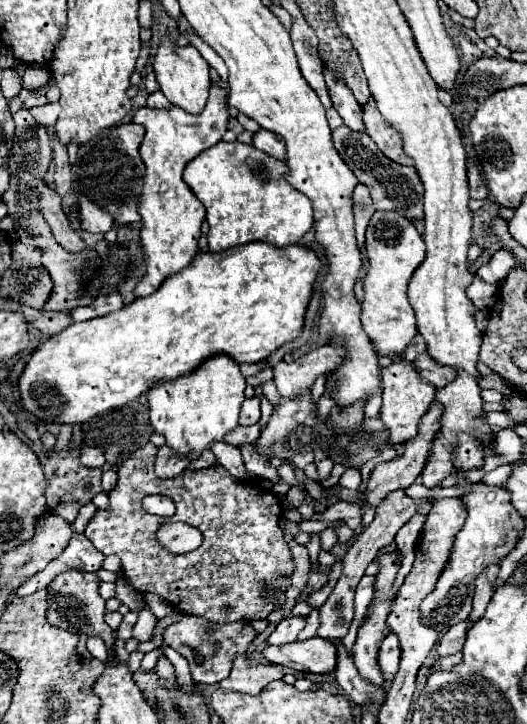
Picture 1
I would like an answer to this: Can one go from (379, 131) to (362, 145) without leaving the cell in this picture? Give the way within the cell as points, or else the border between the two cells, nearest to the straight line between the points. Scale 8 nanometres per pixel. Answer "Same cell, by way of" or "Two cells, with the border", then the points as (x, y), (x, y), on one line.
Two cells, with the border (364, 131), (366, 135), (373, 139), (377, 148), (389, 160), (393, 160), (397, 164), (414, 167)

